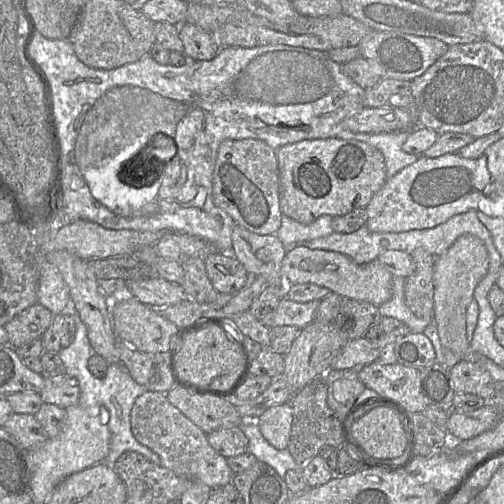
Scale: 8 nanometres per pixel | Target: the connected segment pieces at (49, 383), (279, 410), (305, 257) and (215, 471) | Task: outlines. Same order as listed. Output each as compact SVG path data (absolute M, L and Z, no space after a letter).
M66 373L45 375L45 385L39 393L44 403L58 405L63 408L75 405L80 396L79 383Z
M290 403L273 406L256 419L263 437L277 450L288 448L293 409Z
M296 246L293 249L288 249L281 268L286 284L315 284L350 300L381 306L392 295L393 276L377 258L367 264L359 265L338 252Z
M147 391L135 400L131 430L141 444L160 457L162 466L175 474L189 481L202 482L212 489L232 482L234 473L226 458L211 447L206 433L169 402L166 393Z

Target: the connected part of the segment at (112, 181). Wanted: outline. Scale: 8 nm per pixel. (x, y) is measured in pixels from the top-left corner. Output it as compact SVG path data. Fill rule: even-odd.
M37 31L30 44L29 53L45 73L52 88L53 113L62 155L62 172L57 198L57 200L60 201L59 213L53 220L56 228L62 224L68 224L75 220L86 220L112 230L133 229L141 231L181 233L196 236L207 241L218 252L231 253L232 231L236 224L224 210L214 203L213 199L213 173L219 145L222 141L227 139L259 139L277 150L286 144L308 139L324 139L332 137L353 139L364 142L381 151L386 164L386 181L387 179L392 178L403 168L414 163L418 158L418 156L406 153L402 149L404 142L408 138L409 131L399 131L394 133L354 133L351 131L341 130L341 121L344 118L365 107L365 89L358 86L348 78L342 72L341 64L331 60L327 52L284 44L268 44L252 48L228 47L220 49L215 57L210 60L188 60L188 62L183 66L159 64L148 53L136 62L129 63L112 70L102 70L90 68L81 62L76 56L68 39L48 39ZM166 156L172 160L172 165L164 165L167 158L163 157ZM150 165L153 165L153 178L151 179L143 173L143 170ZM154 167L159 171L163 171L161 167L170 168L165 172L159 172L158 175L160 178L154 182Z

